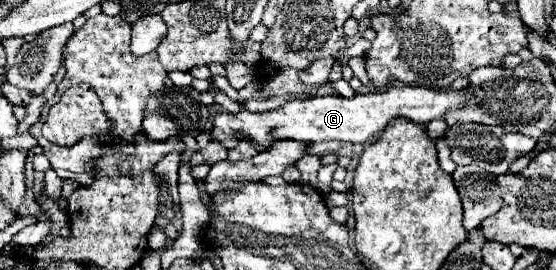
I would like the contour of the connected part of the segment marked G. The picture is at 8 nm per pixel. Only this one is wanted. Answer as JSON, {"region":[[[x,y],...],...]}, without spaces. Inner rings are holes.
{"region":[[[390,86],[382,92],[370,94],[356,94],[354,98],[346,100],[342,96],[320,96],[308,100],[292,100],[284,106],[260,114],[252,114],[248,110],[240,110],[236,114],[222,112],[214,118],[212,140],[220,142],[226,150],[238,146],[240,140],[250,140],[260,146],[272,146],[276,140],[298,140],[304,144],[310,142],[352,142],[362,144],[378,136],[386,124],[396,118],[408,118],[416,124],[428,124],[434,118],[444,118],[448,110],[458,110],[464,104],[462,90],[430,90],[420,86]]]}

